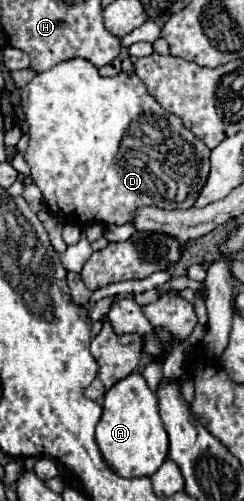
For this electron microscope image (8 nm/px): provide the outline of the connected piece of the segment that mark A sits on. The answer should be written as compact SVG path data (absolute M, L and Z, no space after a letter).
M129 374L105 394L103 416L97 424L95 440L107 466L123 478L153 476L167 460L169 438L159 416L159 402L141 374Z

